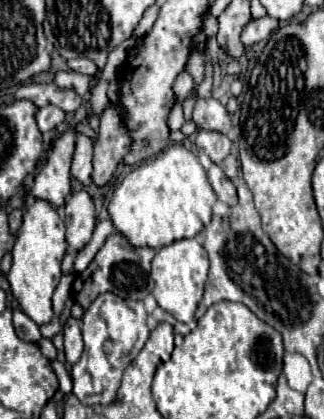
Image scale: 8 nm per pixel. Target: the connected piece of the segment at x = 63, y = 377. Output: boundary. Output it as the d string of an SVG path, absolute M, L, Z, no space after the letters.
M55 359L55 361L51 363L51 367L53 367L55 375L57 375L59 389L69 389L69 382L72 382L72 379L69 372L66 371L66 367L63 367L63 363L59 363L59 361Z

